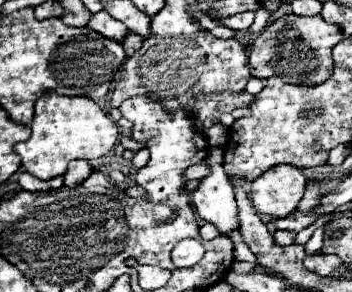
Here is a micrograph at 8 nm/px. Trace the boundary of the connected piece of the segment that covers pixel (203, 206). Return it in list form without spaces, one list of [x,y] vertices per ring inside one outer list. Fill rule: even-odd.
[[[220,147],[210,149],[210,155],[206,157],[210,173],[200,179],[200,185],[192,191],[192,203],[204,221],[214,223],[220,233],[230,233],[232,229],[238,229],[238,219],[234,189],[222,167],[222,157],[224,151]]]

